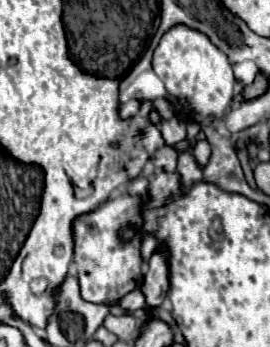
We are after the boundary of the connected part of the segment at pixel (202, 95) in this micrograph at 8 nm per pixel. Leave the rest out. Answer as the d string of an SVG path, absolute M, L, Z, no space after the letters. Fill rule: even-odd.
M173 26L159 42L153 54L153 72L165 82L171 98L179 100L179 114L185 118L211 116L221 120L233 100L235 76L227 56L209 42L209 38L187 26Z

